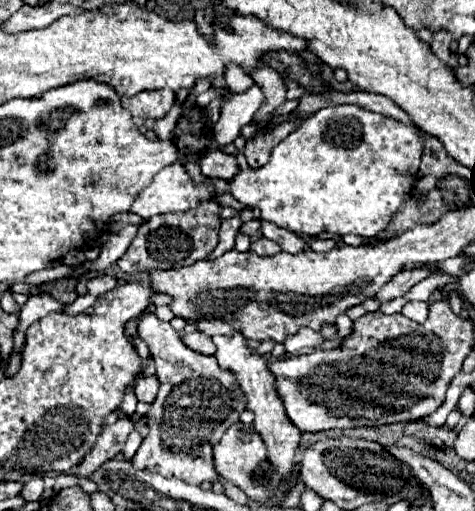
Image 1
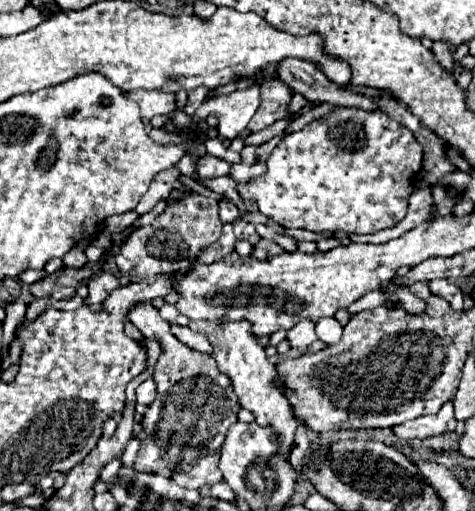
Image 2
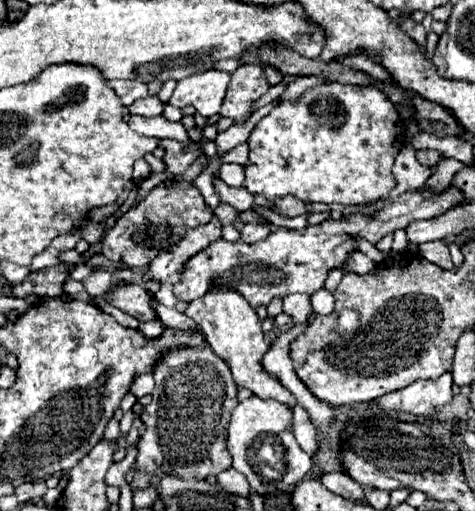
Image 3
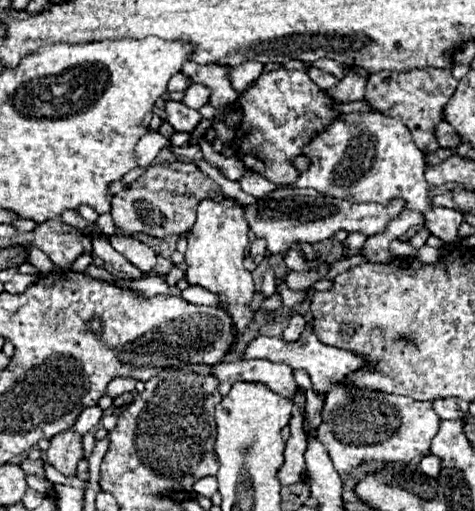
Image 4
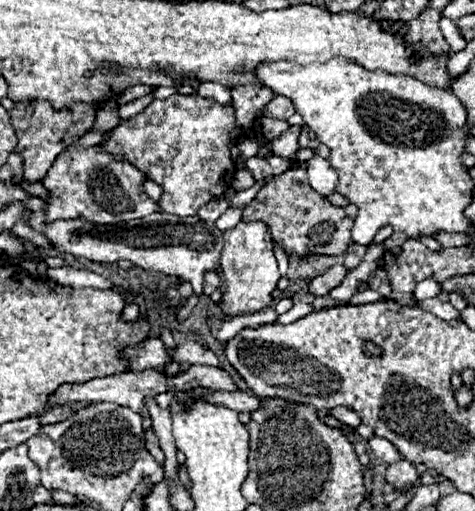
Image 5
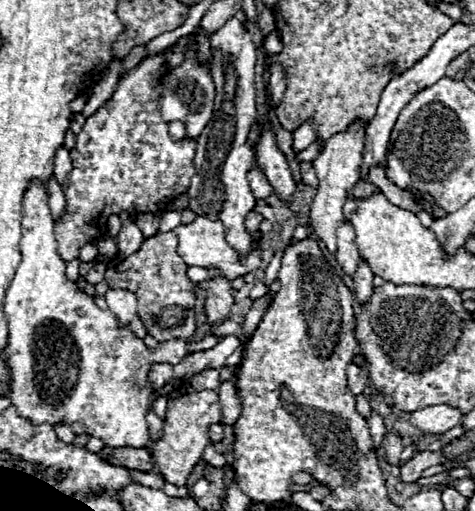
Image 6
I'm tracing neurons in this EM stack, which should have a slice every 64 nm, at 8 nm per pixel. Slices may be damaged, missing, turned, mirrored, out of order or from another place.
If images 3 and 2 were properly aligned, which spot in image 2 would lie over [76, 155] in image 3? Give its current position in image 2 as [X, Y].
[97, 161]

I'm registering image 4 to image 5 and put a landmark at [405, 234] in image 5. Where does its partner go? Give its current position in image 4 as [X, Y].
[59, 208]

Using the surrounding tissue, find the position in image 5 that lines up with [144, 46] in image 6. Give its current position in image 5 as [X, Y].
[69, 140]

